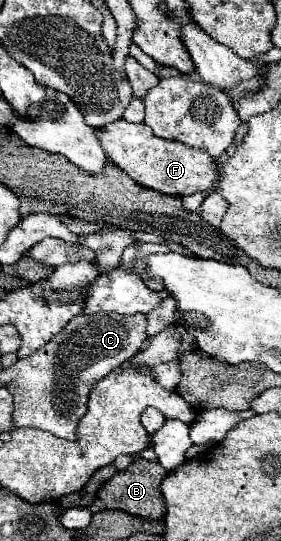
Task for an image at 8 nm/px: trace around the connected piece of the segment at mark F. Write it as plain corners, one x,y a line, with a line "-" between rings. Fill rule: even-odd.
118,119
98,129
98,137
112,163
128,173
134,181
150,189
158,189
166,195
184,197
196,191
204,191
216,183
218,167
214,161
210,161
210,157
198,153
198,149
180,145
178,141
156,137
144,123
128,123
124,119

